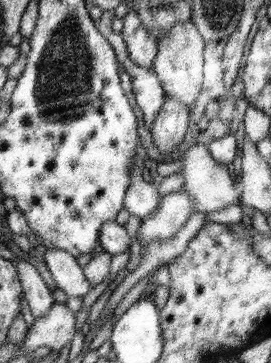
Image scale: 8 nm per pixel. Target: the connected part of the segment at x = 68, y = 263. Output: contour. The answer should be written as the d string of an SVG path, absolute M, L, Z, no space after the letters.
M47 248L44 254L45 265L51 272L57 288L63 290L68 297L85 297L93 288L93 285L85 277L84 268L79 265L73 254L67 253L64 249Z

